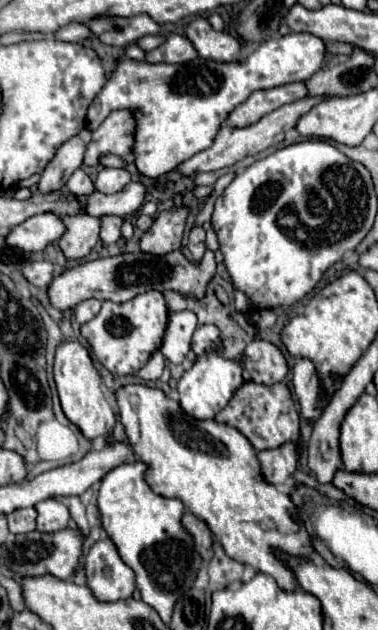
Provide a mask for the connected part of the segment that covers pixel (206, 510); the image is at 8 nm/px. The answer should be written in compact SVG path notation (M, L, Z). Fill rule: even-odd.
M126 384L126 386L120 386L114 396L116 396L116 408L118 408L118 414L120 414L120 422L122 422L124 430L126 430L126 436L128 436L128 444L130 444L130 448L134 450L134 454L146 464L146 476L144 476L144 478L146 478L148 486L150 486L156 494L160 494L160 496L164 496L164 498L178 498L178 500L182 500L184 506L186 506L186 510L190 510L194 516L198 516L202 522L206 522L206 526L210 528L210 532L212 532L214 538L222 544L224 552L226 552L230 558L242 560L242 564L250 564L250 566L254 566L258 572L264 572L264 574L272 576L272 578L278 582L280 588L284 588L284 590L294 590L294 588L296 588L294 574L286 568L286 564L282 564L282 562L274 556L274 550L282 550L282 552L286 552L286 554L290 554L290 556L306 556L306 558L308 558L308 552L312 552L314 548L312 548L312 542L310 542L308 532L302 528L302 524L298 524L298 522L292 518L294 512L296 512L296 508L294 508L290 496L278 492L272 484L266 484L266 482L258 476L256 452L254 452L252 444L246 440L246 436L242 436L236 428L232 428L232 426L228 426L228 424L216 422L214 418L212 418L212 420L196 420L196 418L188 416L186 412L182 412L180 404L178 404L176 400L168 398L160 388L150 388L150 386L146 386L146 384Z

